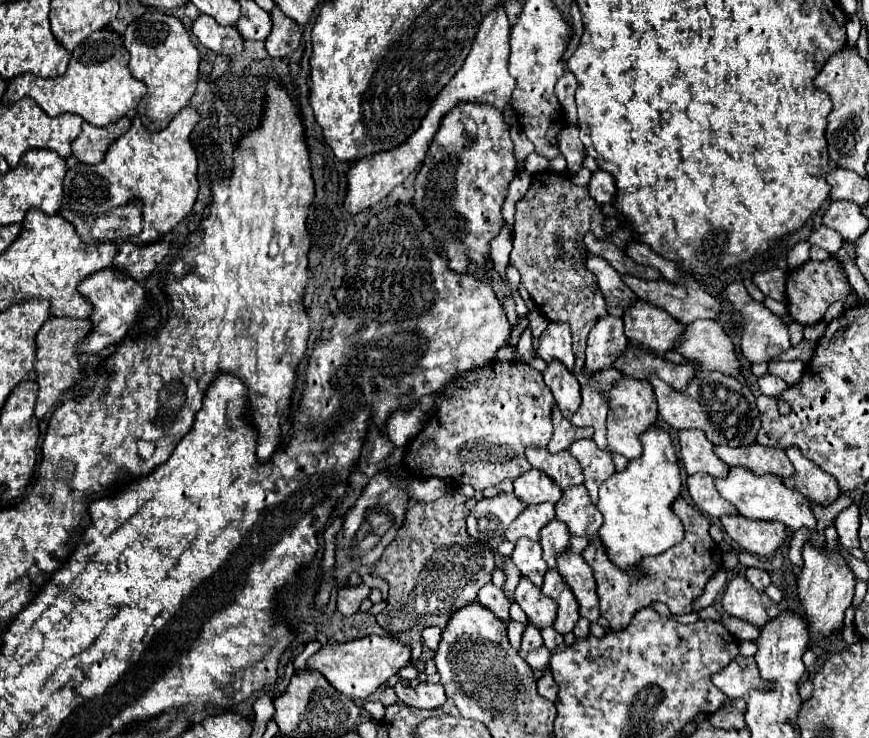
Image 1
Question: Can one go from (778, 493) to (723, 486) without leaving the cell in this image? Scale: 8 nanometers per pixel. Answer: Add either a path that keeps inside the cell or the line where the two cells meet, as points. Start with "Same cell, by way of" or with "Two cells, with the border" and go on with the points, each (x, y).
Same cell, by way of (774, 494), (760, 486)

